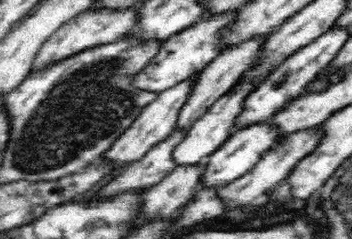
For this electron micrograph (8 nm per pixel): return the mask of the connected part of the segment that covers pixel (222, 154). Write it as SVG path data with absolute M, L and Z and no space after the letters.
M270 120L236 131L234 135L229 136L228 140L216 152L213 152L203 162L206 167L204 167L204 173L199 179L199 185L201 185L201 188L223 186L233 179L246 175L254 168L256 162L270 150L270 146L274 145L276 136L277 131L270 124Z

